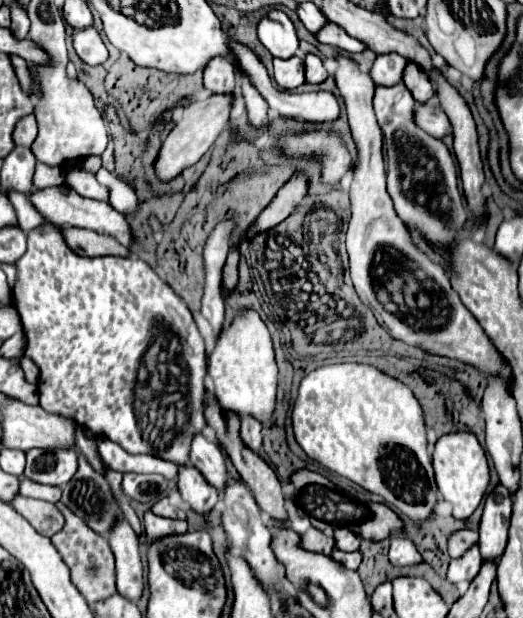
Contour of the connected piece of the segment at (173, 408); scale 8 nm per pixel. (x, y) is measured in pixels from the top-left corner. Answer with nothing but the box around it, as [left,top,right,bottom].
[16,223,206,465]

